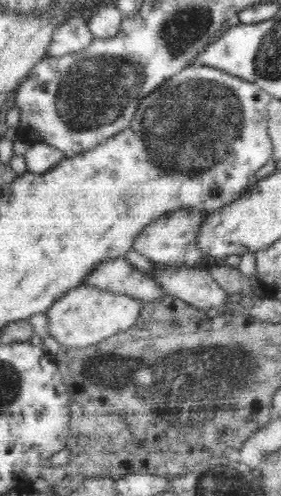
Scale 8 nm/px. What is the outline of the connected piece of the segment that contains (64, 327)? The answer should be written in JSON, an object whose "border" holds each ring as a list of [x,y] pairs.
{"border":[[[83,281],[54,301],[52,307],[46,311],[47,333],[61,344],[65,352],[74,348],[93,347],[107,337],[132,327],[138,321],[144,306],[145,302],[140,299],[101,291]]]}

